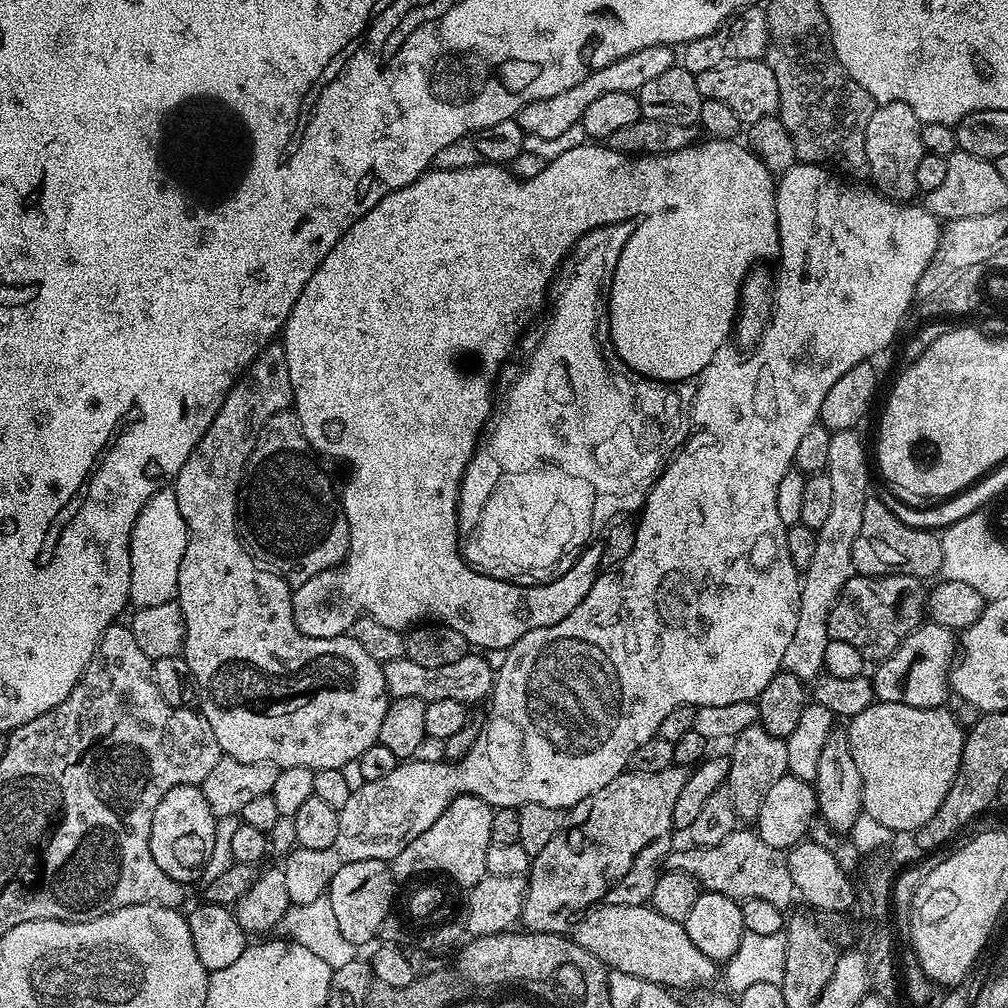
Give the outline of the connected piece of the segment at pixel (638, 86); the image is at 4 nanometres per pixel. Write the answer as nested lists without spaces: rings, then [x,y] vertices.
[[[666,44],[650,46],[646,50],[634,50],[634,54],[626,54],[626,58],[618,58],[610,66],[602,66],[602,70],[594,70],[578,86],[570,86],[570,90],[562,90],[562,94],[554,94],[554,98],[542,98],[538,102],[530,102],[522,106],[522,110],[514,119],[521,127],[525,136],[533,135],[539,138],[555,138],[565,133],[570,126],[580,123],[582,114],[595,100],[602,98],[602,94],[639,94],[646,82],[661,76],[665,70],[677,67],[678,56]]]

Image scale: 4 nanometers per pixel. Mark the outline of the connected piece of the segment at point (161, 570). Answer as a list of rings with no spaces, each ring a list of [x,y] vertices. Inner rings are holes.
[[[175,491],[156,492],[142,506],[132,527],[130,538],[130,594],[129,601],[136,608],[171,604],[176,599],[178,566],[182,566],[182,554],[186,554],[188,527],[178,510]]]

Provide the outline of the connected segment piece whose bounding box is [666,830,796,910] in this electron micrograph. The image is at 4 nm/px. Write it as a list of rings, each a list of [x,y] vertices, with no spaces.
[[[749,830],[749,832],[734,831],[730,834],[730,838],[722,838],[722,842],[718,842],[714,846],[706,846],[705,848],[688,846],[685,852],[676,851],[669,851],[666,857],[667,867],[685,872],[690,878],[694,878],[705,892],[726,894],[726,898],[737,902],[743,902],[750,898],[766,898],[766,902],[779,908],[788,910],[793,907],[791,904],[796,896],[796,887],[790,878],[788,857],[781,849],[769,846],[767,842],[762,842],[759,832],[755,830]]]

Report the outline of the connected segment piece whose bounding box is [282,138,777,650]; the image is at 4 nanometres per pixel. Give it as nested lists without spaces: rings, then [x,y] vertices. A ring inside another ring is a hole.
[[[711,138],[705,141],[705,144],[693,142],[677,152],[663,152],[660,156],[641,154],[637,157],[615,152],[607,146],[601,147],[596,142],[585,142],[576,149],[567,150],[560,157],[547,161],[545,169],[537,177],[529,180],[520,180],[512,175],[507,167],[487,162],[475,164],[466,170],[429,170],[414,182],[410,182],[410,186],[402,186],[386,194],[386,198],[382,198],[382,202],[378,202],[374,210],[362,214],[362,218],[358,218],[358,222],[354,222],[354,226],[350,226],[350,230],[342,234],[342,238],[330,250],[330,254],[322,258],[318,270],[314,270],[310,282],[306,282],[302,294],[298,294],[298,302],[294,302],[290,310],[288,320],[282,329],[282,343],[286,350],[286,370],[290,370],[292,404],[298,422],[302,422],[302,434],[306,434],[310,446],[315,448],[321,457],[333,456],[336,460],[345,460],[352,467],[352,485],[342,492],[350,542],[342,566],[295,585],[292,609],[294,622],[302,634],[310,638],[342,636],[363,615],[371,616],[374,622],[382,622],[382,626],[390,626],[397,630],[411,629],[425,618],[438,618],[439,623],[448,624],[454,630],[458,630],[458,634],[465,636],[473,649],[507,650],[514,642],[530,634],[530,630],[562,622],[562,618],[569,616],[584,601],[586,594],[590,594],[590,586],[594,586],[597,576],[602,571],[600,563],[605,545],[600,542],[589,544],[571,568],[567,568],[563,574],[546,584],[526,585],[511,580],[499,580],[493,576],[485,576],[483,572],[467,563],[462,551],[460,516],[456,513],[460,508],[460,483],[465,483],[468,463],[472,461],[485,431],[484,423],[487,420],[489,423],[494,412],[492,383],[495,382],[504,359],[511,354],[516,339],[523,334],[524,327],[539,314],[540,307],[544,304],[544,295],[547,294],[552,280],[554,284],[557,279],[566,257],[587,232],[607,224],[617,224],[628,216],[628,208],[620,208],[620,196],[616,196],[616,192],[608,192],[608,184],[604,184],[602,179],[602,174],[606,174],[606,168],[612,168],[612,160],[616,163],[616,168],[632,168],[632,176],[636,176],[636,196],[640,196],[640,184],[644,184],[644,188],[660,184],[660,188],[656,188],[660,196],[652,192],[652,204],[644,204],[644,208],[660,208],[660,244],[656,244],[656,248],[660,248],[660,252],[656,252],[656,256],[660,256],[660,268],[656,268],[656,272],[614,270],[612,289],[608,295],[608,321],[610,338],[616,348],[616,354],[623,364],[630,366],[630,370],[634,370],[640,376],[665,382],[683,382],[696,370],[696,364],[706,364],[709,361],[716,345],[720,344],[720,336],[716,336],[716,320],[720,320],[720,316],[716,316],[716,304],[720,304],[720,296],[716,296],[716,268],[720,268],[720,260],[728,256],[728,228],[740,228],[740,232],[744,232],[744,212],[760,212],[760,216],[772,216],[777,181],[773,172],[743,143]]]

